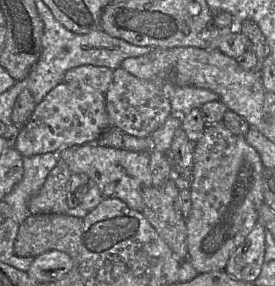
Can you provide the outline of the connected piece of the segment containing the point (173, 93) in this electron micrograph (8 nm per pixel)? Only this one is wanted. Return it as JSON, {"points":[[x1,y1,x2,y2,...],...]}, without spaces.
{"points":[[172,80,163,83,163,90,171,102,172,114,186,115,205,103,219,100,219,95,195,86,179,86]]}

